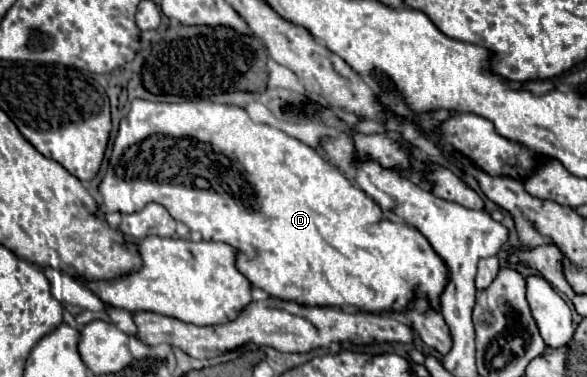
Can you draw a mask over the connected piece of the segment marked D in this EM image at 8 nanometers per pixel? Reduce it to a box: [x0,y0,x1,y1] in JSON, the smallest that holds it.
[98,100,448,312]

